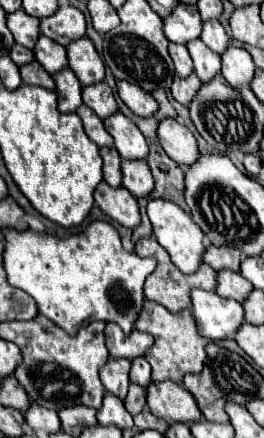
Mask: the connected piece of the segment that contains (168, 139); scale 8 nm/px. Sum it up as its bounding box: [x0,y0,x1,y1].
[158,118,200,168]

